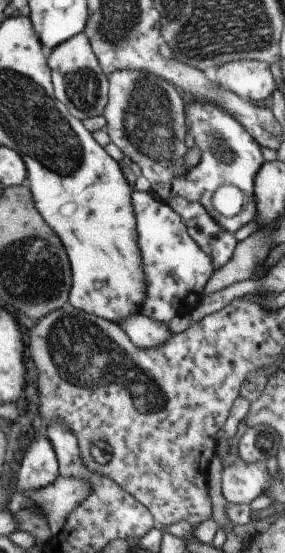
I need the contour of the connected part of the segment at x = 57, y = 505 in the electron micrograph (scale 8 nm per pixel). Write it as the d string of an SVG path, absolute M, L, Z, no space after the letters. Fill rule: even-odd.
M59 476L49 486L35 489L33 493L22 493L31 497L32 507L37 507L51 528L51 534L57 536L61 533L66 518L73 509L91 495L91 483L77 477Z

